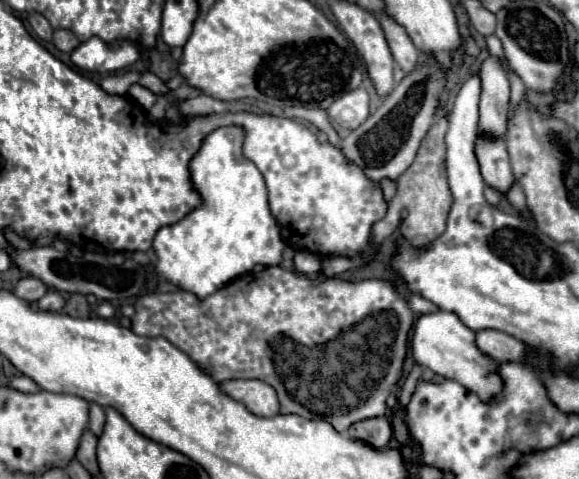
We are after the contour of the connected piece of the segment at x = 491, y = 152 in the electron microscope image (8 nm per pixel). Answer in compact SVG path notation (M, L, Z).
M477 137L477 159L481 167L481 175L485 183L493 189L497 189L501 195L505 195L511 185L515 183L509 155L505 149L503 139L491 139L491 137Z

